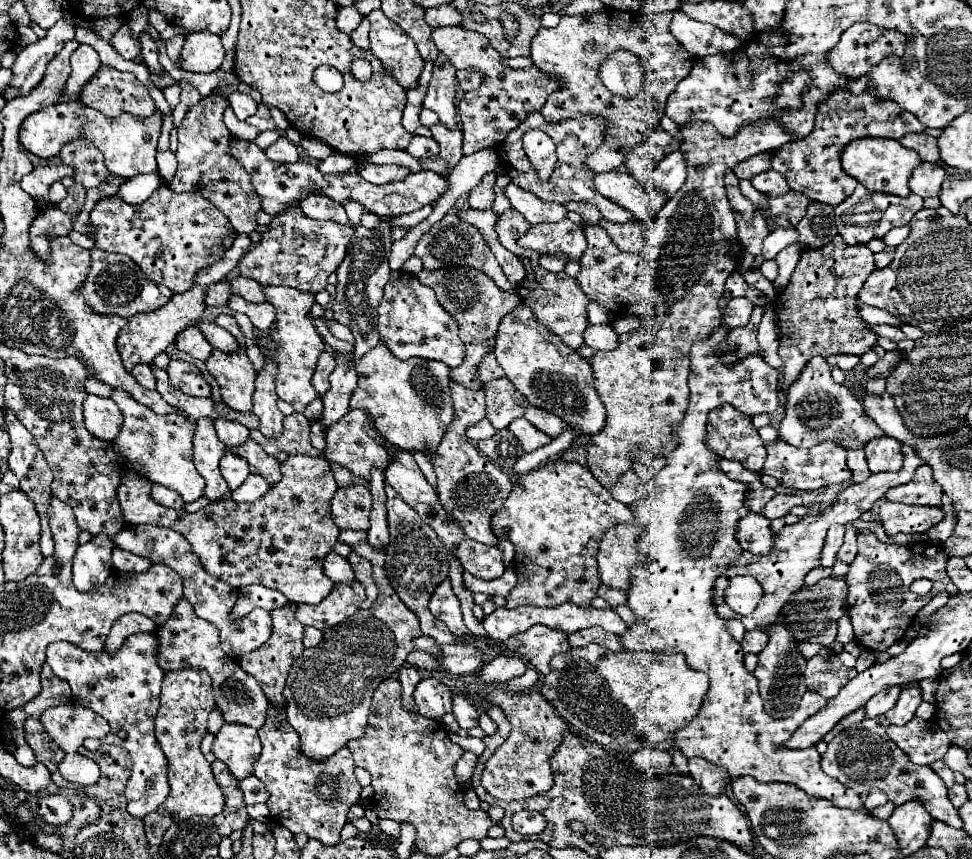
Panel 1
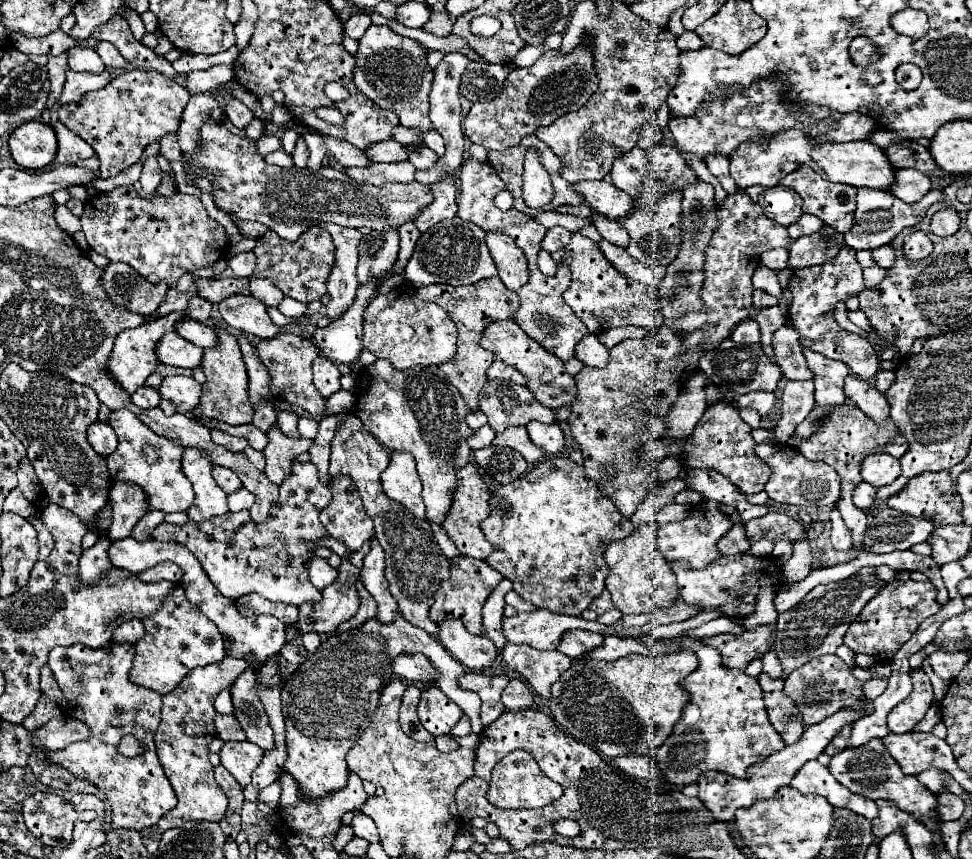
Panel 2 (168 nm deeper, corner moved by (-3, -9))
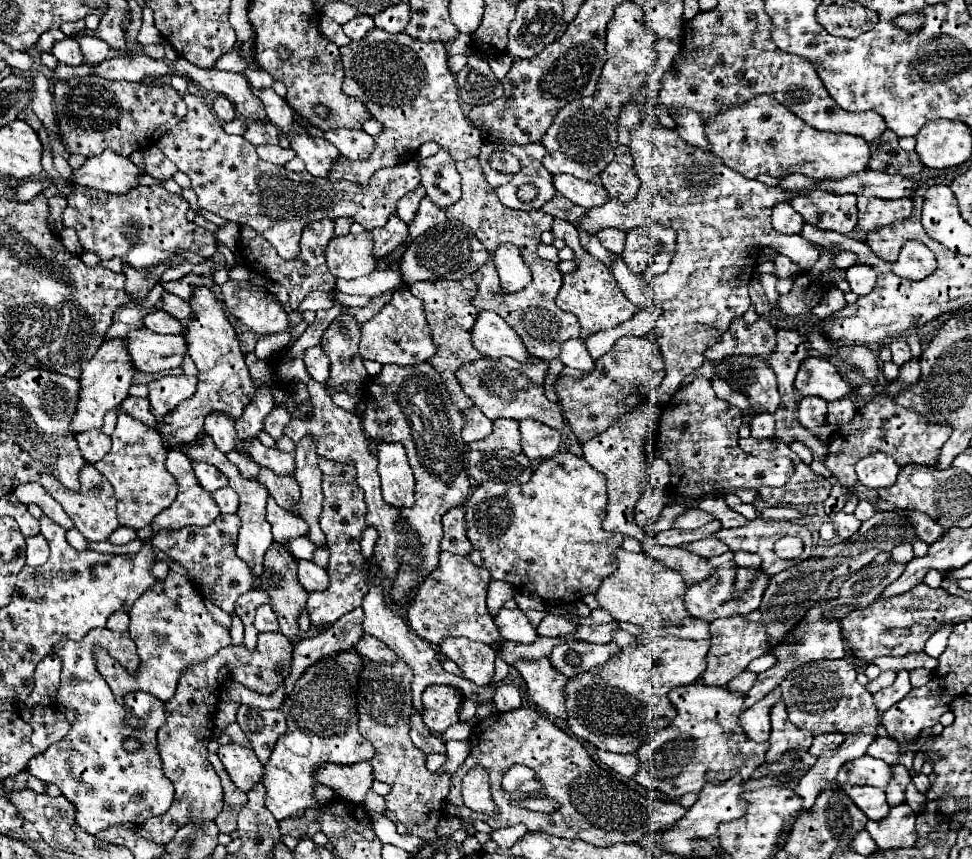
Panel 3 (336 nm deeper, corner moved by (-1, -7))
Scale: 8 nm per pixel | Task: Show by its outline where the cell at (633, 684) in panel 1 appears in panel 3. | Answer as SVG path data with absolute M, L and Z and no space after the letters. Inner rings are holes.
M624 548L616 550L618 558L618 570L610 574L598 588L596 600L600 608L610 612L614 620L626 620L632 624L638 624L642 628L642 634L636 636L636 640L620 648L618 654L612 654L610 660L602 666L592 668L590 672L578 674L568 680L564 692L566 692L566 710L568 710L568 726L572 734L578 738L592 742L600 750L608 752L634 752L644 742L648 742L658 730L672 724L676 710L672 708L668 700L668 692L674 686L684 686L690 682L696 682L700 674L706 670L706 654L710 648L710 630L708 622L690 618L686 614L684 606L684 594L686 594L686 582L682 580L682 574L666 568L660 562L654 562L648 554L632 554Z

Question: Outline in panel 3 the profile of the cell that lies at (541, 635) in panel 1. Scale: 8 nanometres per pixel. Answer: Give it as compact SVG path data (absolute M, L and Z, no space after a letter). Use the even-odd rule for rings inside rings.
M548 658L538 662L516 662L516 670L522 674L528 686L528 694L532 702L546 710L548 714L566 720L566 706L564 706L564 686L568 678L552 668Z

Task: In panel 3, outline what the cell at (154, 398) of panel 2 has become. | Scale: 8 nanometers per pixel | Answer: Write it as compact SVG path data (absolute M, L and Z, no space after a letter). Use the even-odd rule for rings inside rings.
M128 396L126 402L122 402L122 408L120 408L120 410L126 412L128 416L140 420L142 424L146 424L146 426L150 426L150 428L156 426L156 418L152 416L150 404L148 404L146 398L132 398L132 396Z

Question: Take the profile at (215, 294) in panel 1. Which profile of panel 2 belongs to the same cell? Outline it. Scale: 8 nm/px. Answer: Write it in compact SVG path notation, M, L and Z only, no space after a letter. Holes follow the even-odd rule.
M194 296L190 302L188 302L188 316L192 320L198 320L198 322L206 322L210 318L210 312L212 312L212 302L200 298L200 296Z

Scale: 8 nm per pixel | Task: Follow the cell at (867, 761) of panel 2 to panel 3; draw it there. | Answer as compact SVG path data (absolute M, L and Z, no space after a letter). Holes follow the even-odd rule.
M862 756L842 766L836 776L836 782L838 784L848 782L848 784L860 784L860 786L866 784L866 786L876 786L886 790L890 776L892 776L892 770L886 762L876 760L872 756Z

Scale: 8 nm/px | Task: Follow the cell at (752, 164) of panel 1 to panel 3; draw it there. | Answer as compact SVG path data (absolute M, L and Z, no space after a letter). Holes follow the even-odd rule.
M764 94L742 106L722 106L722 114L714 118L714 122L704 122L704 126L712 152L720 156L726 166L746 178L756 178L760 174L770 174L776 178L804 174L816 180L840 180L848 174L866 170L870 160L866 140L852 134L830 134L806 126L794 112Z

